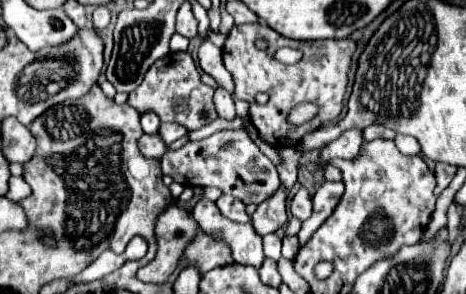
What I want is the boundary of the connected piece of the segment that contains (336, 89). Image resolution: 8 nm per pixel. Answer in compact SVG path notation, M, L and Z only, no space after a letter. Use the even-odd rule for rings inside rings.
M247 23L247 25L233 25L223 45L223 63L225 69L231 73L235 83L235 97L249 103L249 117L259 137L269 145L277 147L277 139L287 137L293 143L299 143L307 133L315 131L317 127L331 123L339 117L343 109L343 95L347 87L347 73L351 67L351 55L355 51L355 41L351 37L345 39L325 39L325 41L293 41L285 39L265 23ZM257 39L267 41L267 49L259 49L255 45ZM281 47L293 47L303 53L303 59L295 65L283 65L275 61L273 53ZM257 93L267 93L269 101L259 105L255 101ZM313 101L319 105L319 115L301 127L293 127L287 123L287 113L303 103Z

